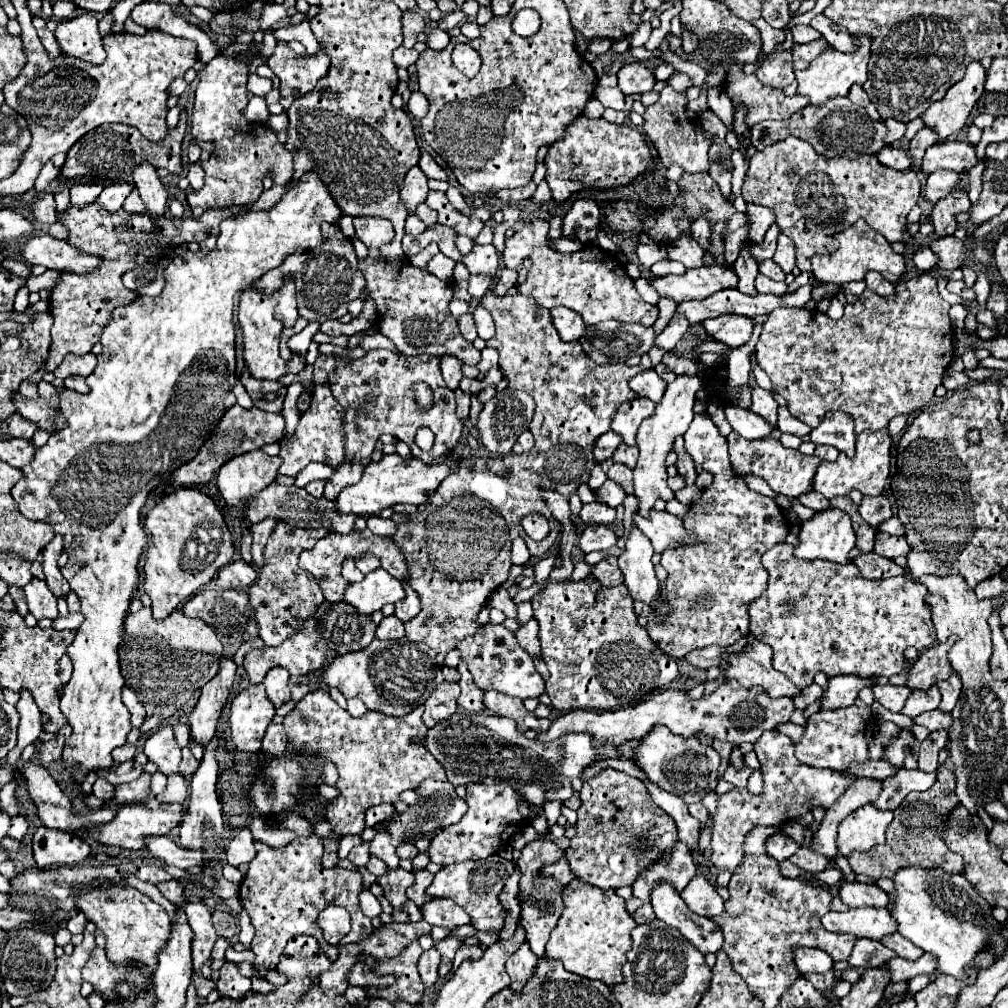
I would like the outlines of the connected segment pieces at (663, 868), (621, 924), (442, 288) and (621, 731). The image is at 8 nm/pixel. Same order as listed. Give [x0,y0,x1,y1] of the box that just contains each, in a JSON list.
[[633,842,697,902],[545,878,637,984],[359,256,479,366],[539,680,794,746]]

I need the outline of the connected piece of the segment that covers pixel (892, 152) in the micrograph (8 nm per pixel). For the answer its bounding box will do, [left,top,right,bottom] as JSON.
[876,146,913,170]

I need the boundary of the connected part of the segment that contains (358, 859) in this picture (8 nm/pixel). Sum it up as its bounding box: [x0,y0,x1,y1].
[349,842,369,866]

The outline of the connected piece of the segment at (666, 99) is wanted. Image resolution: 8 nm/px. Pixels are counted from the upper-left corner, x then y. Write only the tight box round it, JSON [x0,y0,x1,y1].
[641,86,715,172]

